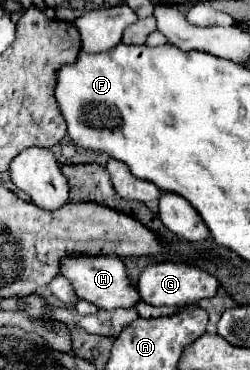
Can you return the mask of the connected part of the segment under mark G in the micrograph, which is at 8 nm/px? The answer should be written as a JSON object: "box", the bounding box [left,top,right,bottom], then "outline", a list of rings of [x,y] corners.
{"box":[137,262,219,306],"outline":[[[157,262],[147,266],[137,282],[141,300],[153,304],[153,306],[189,306],[197,304],[199,300],[213,298],[219,290],[219,282],[213,274],[209,274],[203,268],[177,264],[177,262]]]}

